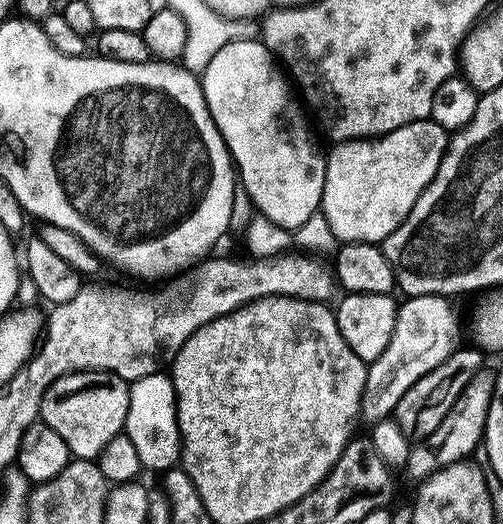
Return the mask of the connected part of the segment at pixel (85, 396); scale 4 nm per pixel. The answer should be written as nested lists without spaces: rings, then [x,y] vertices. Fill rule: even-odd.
[[[72,372],[59,378],[45,392],[41,399],[40,419],[63,442],[67,442],[70,453],[78,460],[96,461],[107,444],[116,436],[122,435],[129,405],[129,384],[114,376],[112,372]]]

